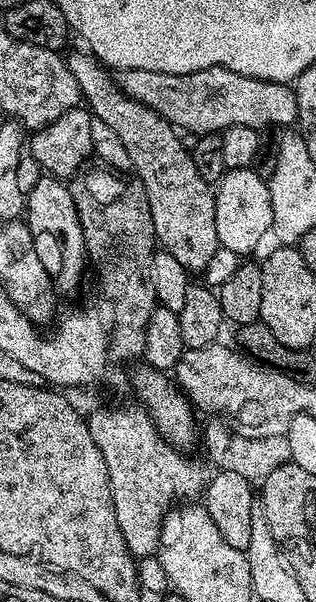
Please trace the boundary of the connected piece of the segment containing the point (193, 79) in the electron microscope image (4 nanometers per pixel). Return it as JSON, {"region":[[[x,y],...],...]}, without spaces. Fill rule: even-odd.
{"region":[[[209,67],[183,75],[156,73],[152,69],[128,69],[117,72],[116,78],[118,88],[132,97],[132,101],[148,105],[148,109],[164,117],[164,121],[182,133],[212,135],[236,125],[286,129],[298,122],[298,106],[291,84],[244,77],[232,73],[232,69]]]}

